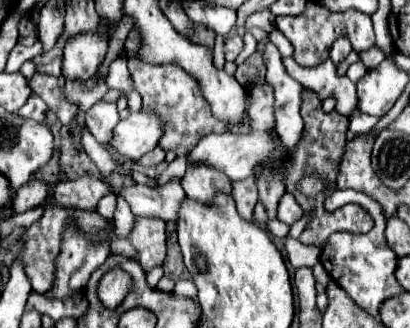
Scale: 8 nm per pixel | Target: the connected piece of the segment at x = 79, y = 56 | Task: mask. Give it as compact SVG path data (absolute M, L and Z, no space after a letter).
M102 21L100 33L82 33L74 35L62 57L62 75L66 79L90 79L98 65L104 61L108 49L108 25Z

